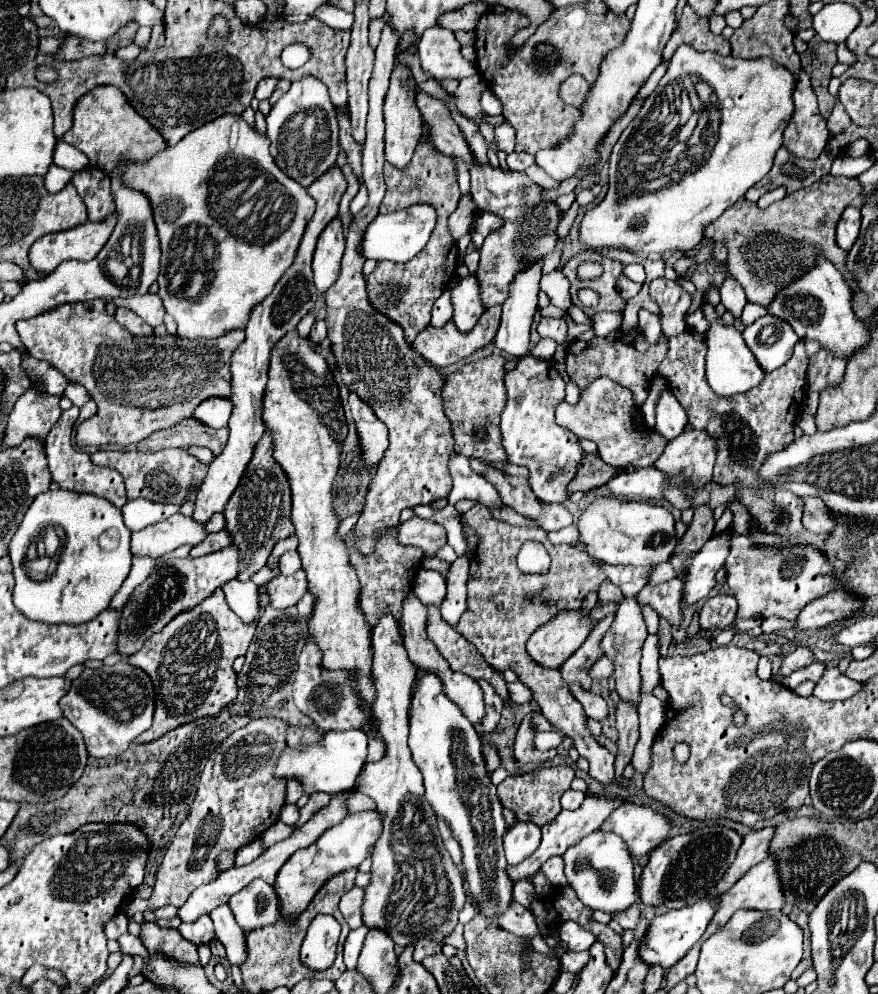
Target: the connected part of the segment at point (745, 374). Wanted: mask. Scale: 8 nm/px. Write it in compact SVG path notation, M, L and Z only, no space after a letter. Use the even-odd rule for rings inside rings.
M703 300L703 312L707 316L707 320L711 322L711 328L707 330L707 346L709 346L709 352L707 352L707 382L709 386L713 388L715 394L719 396L733 396L733 394L739 394L739 392L747 392L755 386L759 386L763 382L763 368L759 368L759 362L755 360L755 356L751 356L751 350L747 348L741 332L735 328L735 326L723 326L721 318L715 316L713 312L713 306L707 304Z

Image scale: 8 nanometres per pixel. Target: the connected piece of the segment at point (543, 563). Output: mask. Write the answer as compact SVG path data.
M525 542L523 548L517 554L517 564L519 564L519 570L525 572L525 574L543 576L543 574L549 572L551 558L549 558L547 550L543 548L543 544L539 544L539 542Z

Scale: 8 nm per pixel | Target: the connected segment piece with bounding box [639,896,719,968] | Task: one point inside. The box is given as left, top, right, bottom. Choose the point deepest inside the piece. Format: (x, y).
(670, 936)

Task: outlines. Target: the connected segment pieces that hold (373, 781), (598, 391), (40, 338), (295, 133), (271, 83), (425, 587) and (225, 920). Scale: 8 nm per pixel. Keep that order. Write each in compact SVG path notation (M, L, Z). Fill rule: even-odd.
M385 612L377 626L371 630L371 650L373 650L373 664L371 664L371 680L375 688L375 700L371 702L371 712L375 718L377 732L385 740L385 756L379 762L367 762L363 766L363 772L359 774L359 780L355 784L355 790L361 790L363 794L371 796L383 812L383 834L377 840L373 848L373 866L371 866L371 884L365 888L365 904L363 904L363 922L371 928L385 930L397 946L409 946L417 940L435 940L439 944L445 942L445 938L455 930L457 916L467 902L467 894L463 890L463 876L461 868L453 864L449 852L445 850L443 842L439 840L437 832L437 816L433 814L429 802L425 800L425 788L423 788L423 776L415 762L411 760L411 752L407 746L407 734L409 734L409 700L411 700L411 686L415 682L415 666L407 658L407 650L403 648L403 636L399 622L391 616L391 612ZM423 824L429 826L431 834L425 838L417 838L411 830L423 830Z
M599 376L593 382L589 382L579 392L577 404L567 404L567 402L559 404L557 422L561 426L573 430L577 437L593 440L599 448L599 456L607 464L621 466L621 468L625 468L627 464L653 466L669 442L669 440L663 440L663 436L659 436L659 432L647 428L647 424L641 418L639 408L633 402L631 390L623 388L621 384L615 384L607 376Z
M105 300L63 304L35 318L19 320L17 334L31 356L55 366L69 382L85 386L97 402L97 414L77 426L79 446L139 442L191 416L201 400L229 396L229 358L245 340L243 330L227 332L215 340L137 338L105 314Z
M313 76L293 82L289 92L273 104L267 114L267 138L271 140L271 156L275 164L301 186L315 182L325 170L335 164L339 152L339 128L335 106L329 100L327 86Z
M269 77L265 78L265 80L261 80L261 82L259 82L259 86L257 86L255 90L255 98L257 98L259 101L269 99L278 82L279 80L274 77Z
M421 568L415 576L415 584L413 584L413 592L415 596L425 604L425 606L441 606L445 596L447 596L447 582L445 578L435 572L435 570L425 570Z
M223 904L211 912L210 917L215 927L217 940L225 946L229 966L241 966L247 960L247 940L245 932L235 924L235 918L228 904Z

